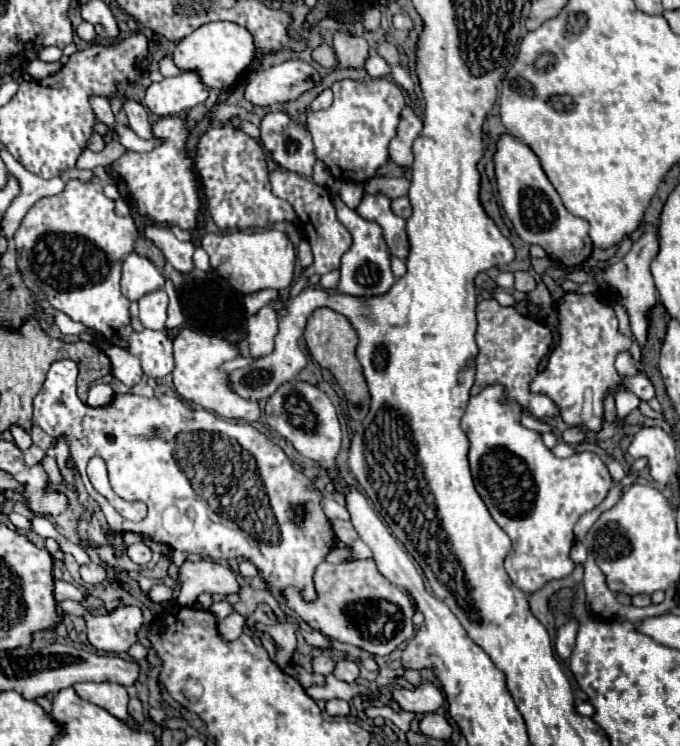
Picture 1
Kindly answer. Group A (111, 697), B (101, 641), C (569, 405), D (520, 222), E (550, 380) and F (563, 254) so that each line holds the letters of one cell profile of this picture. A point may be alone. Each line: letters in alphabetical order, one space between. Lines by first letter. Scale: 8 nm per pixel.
A
B
C E
D F

